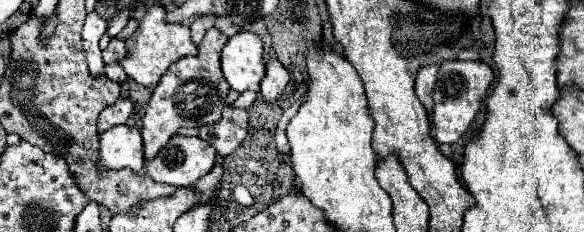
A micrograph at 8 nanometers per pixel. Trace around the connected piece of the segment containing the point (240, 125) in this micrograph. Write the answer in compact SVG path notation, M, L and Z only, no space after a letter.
M227 105L223 109L221 121L215 125L203 125L205 127L199 129L199 137L211 143L219 151L219 155L225 157L243 143L247 135L247 121L249 121L249 115L245 109Z

